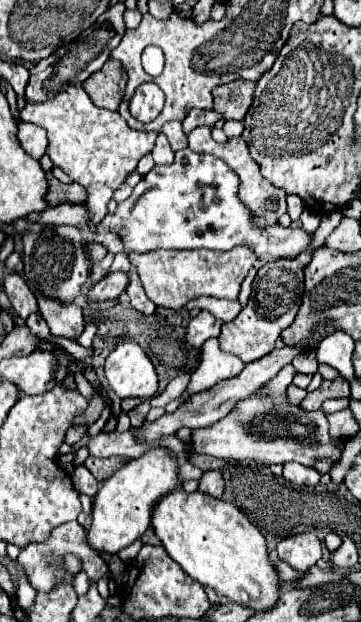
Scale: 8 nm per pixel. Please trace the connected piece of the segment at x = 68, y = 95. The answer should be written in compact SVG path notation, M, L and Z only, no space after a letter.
M77 83L69 85L65 91L57 93L53 99L43 101L43 103L27 103L21 109L21 121L35 123L47 131L49 147L47 155L51 161L61 167L73 183L85 185L87 201L85 207L89 209L89 229L95 231L97 225L101 223L101 217L107 215L107 205L113 197L113 191L127 179L131 171L135 171L139 159L153 151L155 139L159 133L167 135L171 141L171 147L175 151L187 147L187 135L181 129L179 121L167 123L161 131L135 131L131 129L123 117L119 117L117 111L105 111L89 99L87 91Z

